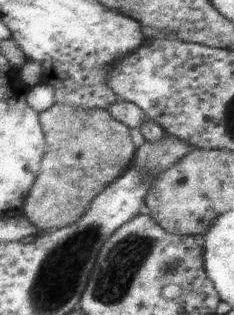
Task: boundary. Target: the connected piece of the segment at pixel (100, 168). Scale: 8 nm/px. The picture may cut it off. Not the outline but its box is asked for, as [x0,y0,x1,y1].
[22,103,137,231]

